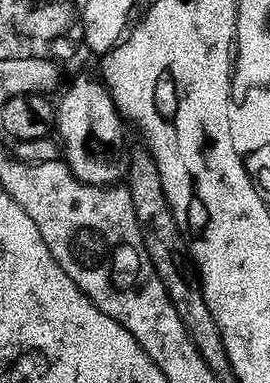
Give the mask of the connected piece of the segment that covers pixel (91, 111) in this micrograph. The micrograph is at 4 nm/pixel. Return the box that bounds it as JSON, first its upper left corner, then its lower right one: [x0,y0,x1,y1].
[55,79,130,187]

